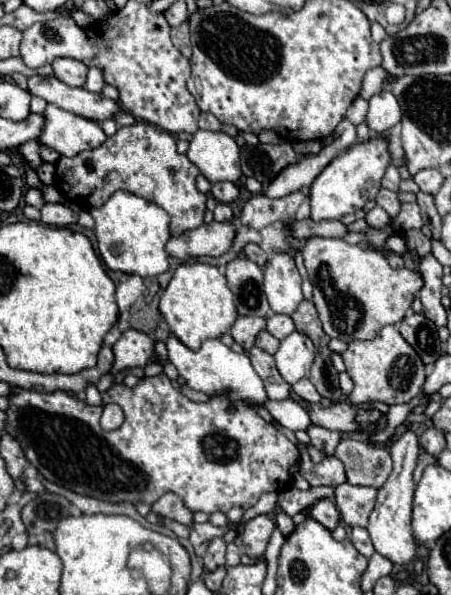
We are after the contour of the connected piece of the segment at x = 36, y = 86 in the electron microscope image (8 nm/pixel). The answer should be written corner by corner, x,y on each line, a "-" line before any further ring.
33,76
29,78
29,92
41,96
49,104
55,104
71,114
83,116
93,122
103,122
121,112
121,106
115,100
93,94
85,88
73,88
55,76

